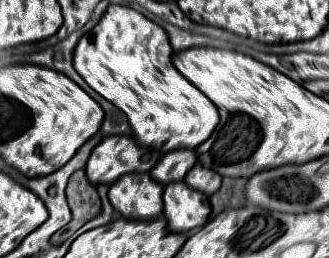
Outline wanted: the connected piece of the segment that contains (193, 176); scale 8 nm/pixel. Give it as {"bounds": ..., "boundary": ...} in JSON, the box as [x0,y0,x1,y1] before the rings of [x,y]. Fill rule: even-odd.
{"bounds":[185,163,221,195],"boundary":[[[197,163],[187,175],[185,175],[185,183],[191,189],[197,189],[205,195],[215,193],[221,187],[221,175],[213,173],[213,169],[205,169],[201,163]]]}

